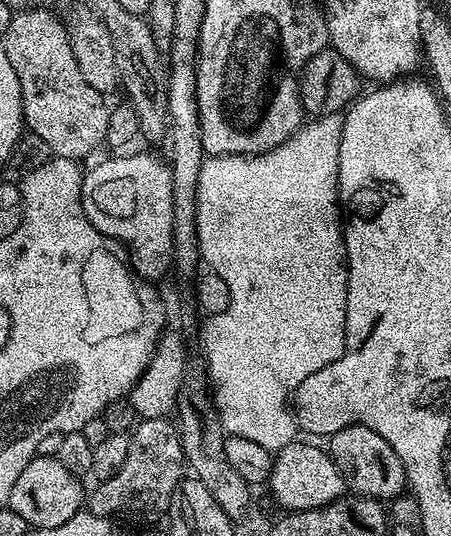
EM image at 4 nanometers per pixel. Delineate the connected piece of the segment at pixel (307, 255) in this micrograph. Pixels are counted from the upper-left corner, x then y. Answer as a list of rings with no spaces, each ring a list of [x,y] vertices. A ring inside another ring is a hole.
[[[329,113],[326,115],[316,116],[314,119],[308,120],[298,131],[292,135],[285,143],[281,143],[277,147],[273,147],[267,153],[254,153],[251,157],[245,155],[225,155],[224,157],[207,157],[201,167],[201,175],[199,176],[199,200],[197,202],[197,217],[200,230],[207,231],[211,229],[211,245],[207,243],[200,244],[199,256],[204,262],[207,261],[210,268],[229,286],[229,307],[223,313],[216,313],[214,316],[218,321],[223,321],[223,325],[227,325],[227,337],[223,337],[223,341],[227,341],[227,345],[223,345],[223,349],[227,349],[227,365],[223,365],[223,353],[219,353],[219,377],[209,378],[209,389],[215,399],[215,405],[219,408],[219,418],[223,424],[224,430],[230,436],[240,437],[241,439],[249,439],[259,446],[265,447],[272,451],[284,449],[286,445],[291,444],[297,437],[297,426],[295,424],[295,415],[289,402],[295,396],[295,389],[301,387],[301,383],[305,383],[305,379],[309,379],[309,375],[313,375],[313,371],[321,371],[321,367],[329,367],[337,359],[341,359],[341,355],[345,351],[345,307],[347,306],[347,248],[343,242],[343,223],[341,220],[341,210],[339,207],[339,152],[341,151],[341,131],[343,130],[343,117],[337,113]]]

